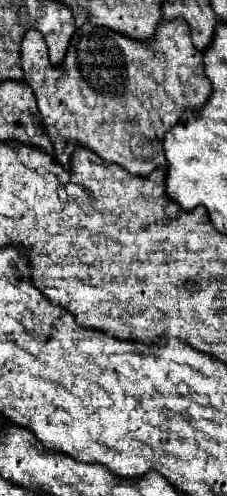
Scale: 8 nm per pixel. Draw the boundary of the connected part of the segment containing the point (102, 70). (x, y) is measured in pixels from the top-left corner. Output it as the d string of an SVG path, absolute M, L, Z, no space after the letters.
M161 21L155 35L147 41L137 41L113 29L85 23L77 29L61 65L51 65L43 35L35 29L23 35L21 41L23 79L31 85L37 109L43 117L45 131L55 147L57 163L69 169L69 159L75 145L85 145L101 159L125 167L133 175L149 175L157 167L165 167L163 135L173 129L185 109L201 109L211 95L211 83L203 71L203 55L191 45L185 21Z

